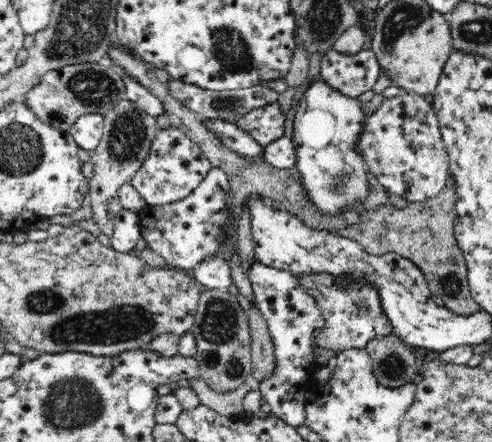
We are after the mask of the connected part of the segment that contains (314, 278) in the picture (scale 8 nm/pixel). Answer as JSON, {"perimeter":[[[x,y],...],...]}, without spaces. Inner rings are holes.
{"perimeter":[[[311,274],[311,276],[299,278],[299,281],[307,289],[307,293],[313,295],[313,299],[317,299],[326,321],[323,330],[314,330],[315,341],[319,345],[317,358],[315,358],[318,368],[324,367],[331,357],[337,356],[342,350],[363,349],[367,342],[375,336],[392,333],[390,324],[383,317],[381,303],[379,303],[379,297],[374,288],[360,284],[360,282],[356,284],[356,282],[346,282],[346,280],[340,284],[328,274]],[[327,349],[333,351],[333,356],[326,354]]]}

